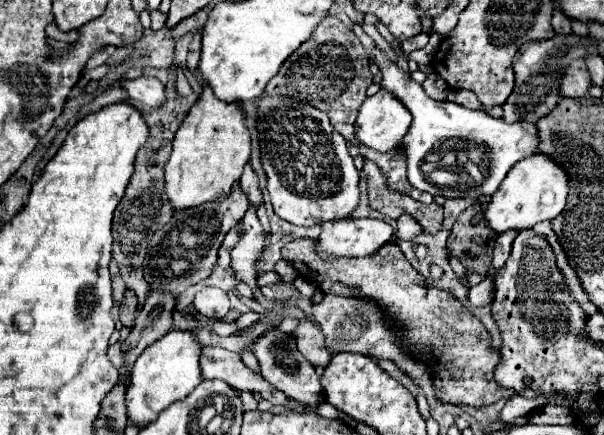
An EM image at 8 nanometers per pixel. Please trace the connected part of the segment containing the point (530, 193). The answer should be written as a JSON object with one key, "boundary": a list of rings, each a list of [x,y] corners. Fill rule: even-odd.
{"boundary":[[[536,152],[516,162],[512,170],[506,174],[500,188],[490,196],[486,220],[498,234],[510,228],[526,230],[532,228],[536,222],[556,218],[564,210],[566,198],[568,198],[568,174],[550,156],[542,156],[540,152]]]}

